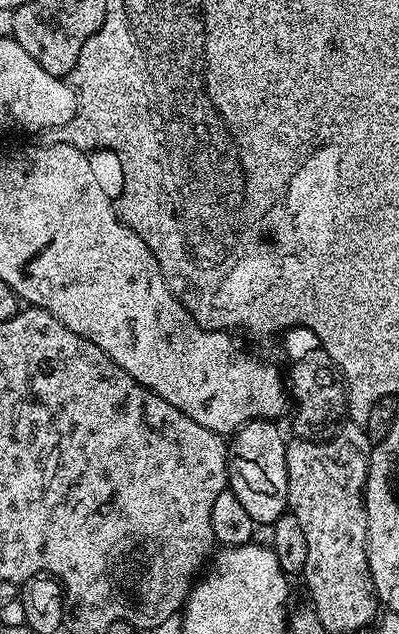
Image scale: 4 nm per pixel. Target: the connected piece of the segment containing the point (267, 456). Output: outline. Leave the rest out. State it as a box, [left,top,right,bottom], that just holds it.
[228,419,288,525]

